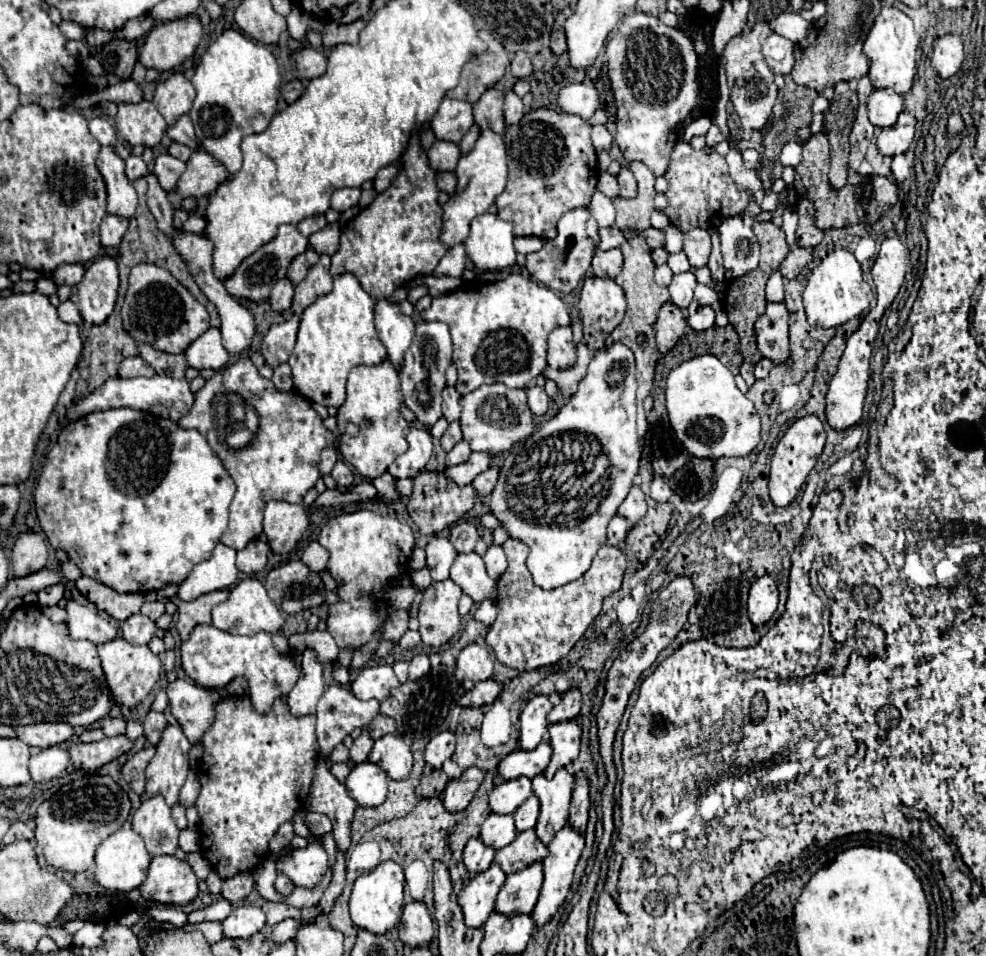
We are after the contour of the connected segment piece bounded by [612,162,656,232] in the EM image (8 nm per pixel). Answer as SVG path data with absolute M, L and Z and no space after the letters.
M632 162L630 170L636 176L638 182L638 194L634 198L622 198L616 196L612 198L612 204L616 208L616 228L618 230L636 230L644 232L650 228L650 214L654 210L654 182L656 176L654 172L642 164L642 162Z

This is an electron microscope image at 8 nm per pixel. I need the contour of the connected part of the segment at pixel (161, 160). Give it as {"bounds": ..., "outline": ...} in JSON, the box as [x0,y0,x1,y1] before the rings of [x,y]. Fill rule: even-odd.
{"bounds":[154,154,186,194],"outline":[[[160,154],[154,160],[154,174],[156,174],[160,186],[168,194],[176,192],[178,180],[184,174],[184,170],[186,170],[186,164],[182,160],[178,160],[178,158],[172,158],[170,154]]]}

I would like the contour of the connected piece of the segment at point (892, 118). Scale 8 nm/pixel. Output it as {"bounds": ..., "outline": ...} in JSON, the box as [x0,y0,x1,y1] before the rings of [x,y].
{"bounds":[868,88,904,128],"outline":[[[890,88],[874,90],[868,100],[868,116],[870,122],[878,128],[894,126],[898,120],[898,114],[904,110],[904,100],[900,94],[896,94]]]}

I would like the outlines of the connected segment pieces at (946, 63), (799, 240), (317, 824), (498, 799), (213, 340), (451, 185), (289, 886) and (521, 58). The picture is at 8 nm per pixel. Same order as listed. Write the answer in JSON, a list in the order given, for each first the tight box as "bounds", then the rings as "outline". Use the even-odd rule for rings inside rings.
[{"bounds":[932,34,964,78],"outline":[[[946,34],[936,40],[932,52],[932,66],[942,78],[954,76],[964,62],[964,44],[960,36]]]},{"bounds":[796,198,824,248],"outline":[[[802,198],[798,200],[796,210],[800,214],[800,222],[796,230],[796,244],[802,248],[814,248],[824,238],[824,232],[816,226],[816,220],[814,220],[814,204]]]},{"bounds":[306,812,332,836],"outline":[[[308,812],[306,814],[306,826],[316,836],[330,834],[330,830],[332,830],[330,818],[326,814],[320,814],[320,812]]]},{"bounds":[490,776,532,814],"outline":[[[526,776],[506,780],[490,792],[490,808],[498,814],[512,814],[528,796],[532,796],[532,782]]]},{"bounds":[184,328,230,370],"outline":[[[210,328],[208,332],[204,332],[196,342],[192,342],[184,356],[188,366],[194,366],[198,370],[202,368],[220,370],[230,360],[230,352],[222,346],[222,334],[218,328]]]},{"bounds":[436,172,458,194],"outline":[[[440,172],[436,176],[436,184],[440,190],[444,190],[446,194],[454,194],[456,192],[456,186],[458,186],[458,178],[454,172]]]},{"bounds":[274,874,294,896],"outline":[[[278,874],[274,886],[276,886],[276,890],[278,890],[282,896],[290,896],[292,890],[294,890],[294,884],[292,884],[292,880],[290,880],[286,874]]]},{"bounds":[512,54,532,78],"outline":[[[514,54],[512,58],[512,74],[516,78],[528,78],[532,74],[532,62],[528,54]]]}]

